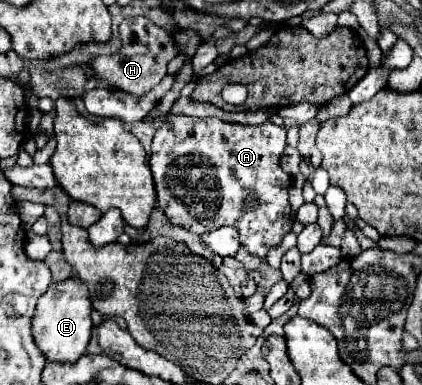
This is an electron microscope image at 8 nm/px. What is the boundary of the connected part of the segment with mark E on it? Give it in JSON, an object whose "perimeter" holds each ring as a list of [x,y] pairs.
{"perimeter":[[[73,277],[61,283],[51,283],[47,293],[37,301],[35,315],[31,319],[31,333],[37,347],[45,353],[47,361],[55,363],[75,363],[81,355],[85,355],[89,337],[91,337],[91,301],[87,285]]]}

